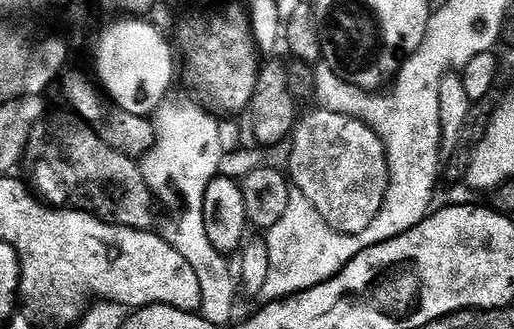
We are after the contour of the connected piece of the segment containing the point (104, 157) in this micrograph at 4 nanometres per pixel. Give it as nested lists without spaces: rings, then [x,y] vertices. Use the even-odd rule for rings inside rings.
[[[43,128],[31,131],[25,166],[31,169],[29,182],[34,193],[56,208],[70,204],[105,222],[114,222],[117,226],[154,231],[157,199],[145,184],[142,169],[136,159],[104,145],[94,129],[81,129],[71,130],[64,136],[63,150],[53,139],[47,138]],[[95,182],[99,182],[99,202],[87,202],[87,199],[95,198]]]

